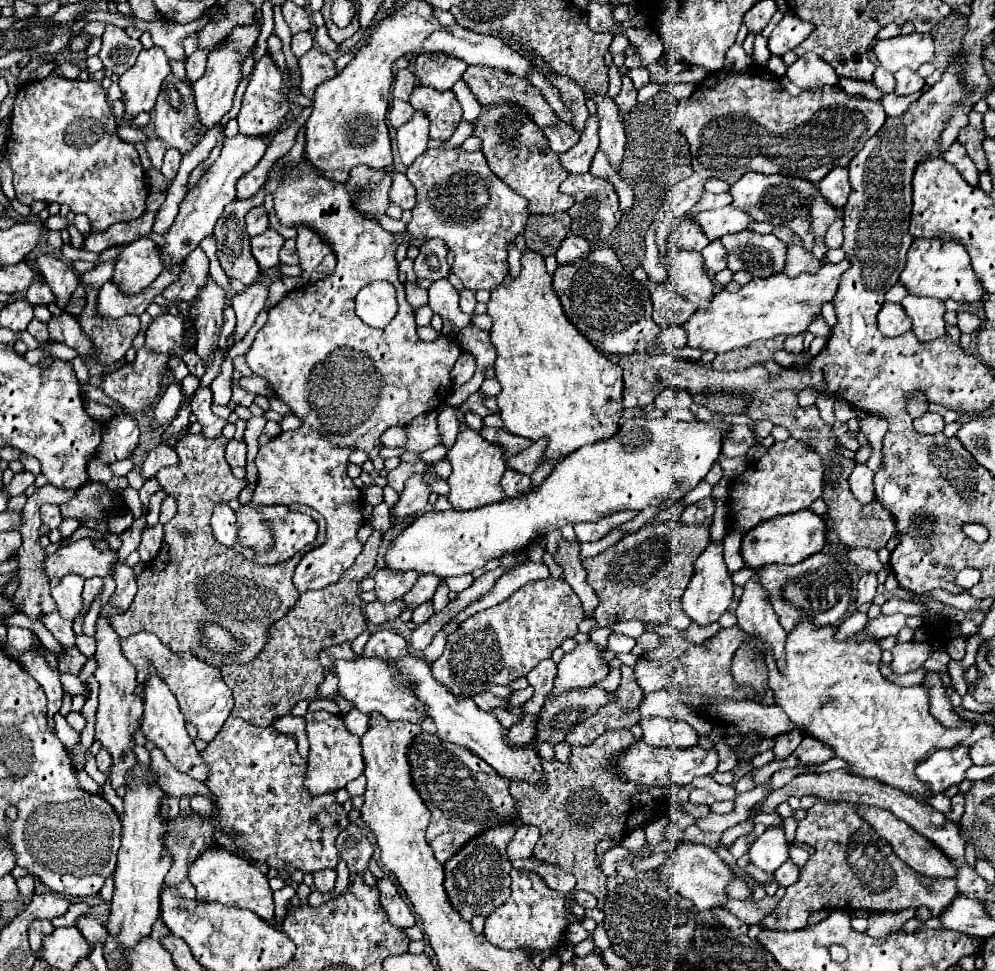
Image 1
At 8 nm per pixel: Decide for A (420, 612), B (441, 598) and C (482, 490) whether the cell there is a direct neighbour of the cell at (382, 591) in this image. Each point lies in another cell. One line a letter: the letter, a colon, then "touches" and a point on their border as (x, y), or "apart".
A: apart
B: apart
C: apart

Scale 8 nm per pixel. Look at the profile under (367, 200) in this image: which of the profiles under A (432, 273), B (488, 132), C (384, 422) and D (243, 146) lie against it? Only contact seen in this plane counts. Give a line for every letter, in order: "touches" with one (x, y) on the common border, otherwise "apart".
A: apart
B: apart
C: touches (354, 208)
D: apart

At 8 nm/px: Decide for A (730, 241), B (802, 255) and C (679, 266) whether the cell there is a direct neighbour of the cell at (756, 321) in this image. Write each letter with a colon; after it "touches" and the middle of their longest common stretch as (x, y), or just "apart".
A: touches (768, 276)
B: touches (801, 273)
C: touches (708, 302)

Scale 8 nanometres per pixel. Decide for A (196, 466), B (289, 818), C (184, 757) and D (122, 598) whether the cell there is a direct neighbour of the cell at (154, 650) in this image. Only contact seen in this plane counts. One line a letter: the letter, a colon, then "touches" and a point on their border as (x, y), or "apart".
A: touches (169, 647)
B: touches (220, 728)
C: touches (167, 686)
D: apart

